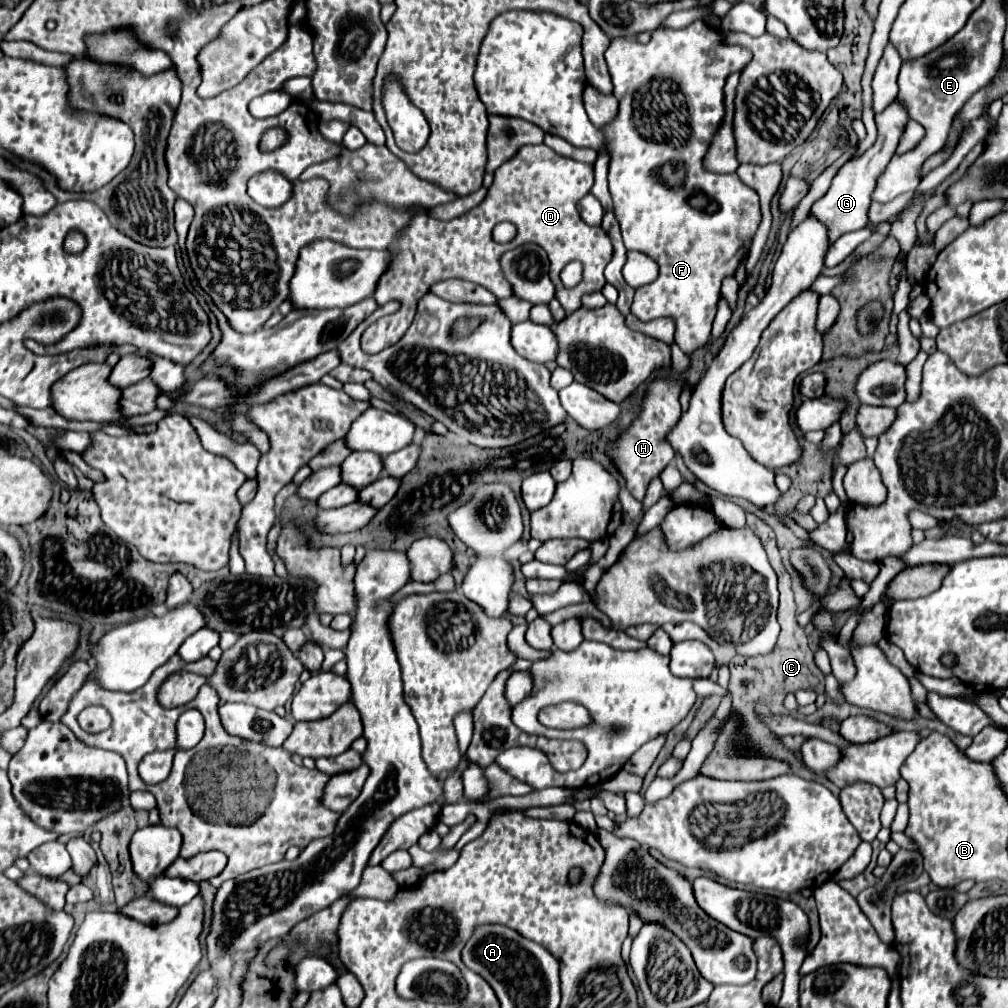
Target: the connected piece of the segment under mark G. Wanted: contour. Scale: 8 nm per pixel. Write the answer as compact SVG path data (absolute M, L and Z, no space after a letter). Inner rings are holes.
M892 102L884 112L876 114L876 126L878 126L878 140L876 144L860 158L856 160L850 160L846 162L838 174L834 176L832 180L832 186L828 188L828 192L816 200L812 204L812 210L810 214L820 220L822 224L826 224L828 228L828 242L830 246L842 236L842 234L848 234L848 232L854 232L854 230L860 230L868 224L868 206L870 206L870 194L872 190L876 188L876 178L884 172L886 164L890 162L890 158L894 156L896 152L896 146L898 146L898 140L900 140L900 134L904 130L908 122L908 114L906 110L898 104L898 102Z

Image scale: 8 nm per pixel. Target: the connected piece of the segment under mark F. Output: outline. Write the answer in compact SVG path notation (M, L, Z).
M506 12L498 16L482 42L478 66L474 74L476 92L488 114L522 118L540 126L548 134L556 134L578 148L604 150L610 156L610 194L614 200L614 214L622 228L622 238L628 250L638 250L658 264L658 278L652 284L636 288L632 314L642 322L672 316L676 322L674 342L686 352L694 352L710 340L716 304L720 298L720 284L726 276L736 272L744 250L750 248L752 236L760 224L760 204L756 192L744 186L736 174L714 174L702 164L704 152L718 132L724 108L724 84L734 72L742 72L752 60L752 52L738 44L728 44L716 28L708 28L704 20L696 20L686 28L674 30L660 26L652 32L648 44L618 38L604 56L611 75L613 94L620 102L618 116L606 128L596 128L582 104L582 90L586 86L582 62L582 28L576 22L564 20L550 12Z

